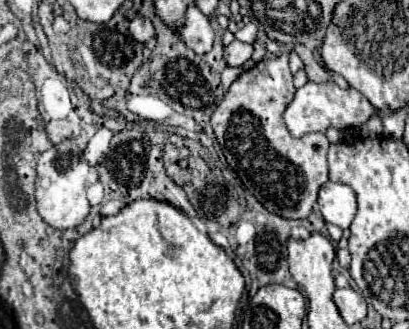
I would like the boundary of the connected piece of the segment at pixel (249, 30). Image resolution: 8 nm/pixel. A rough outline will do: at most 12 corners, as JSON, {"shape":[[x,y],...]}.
{"shape":[[245,23],[235,39],[253,43],[257,39],[257,25]]}

